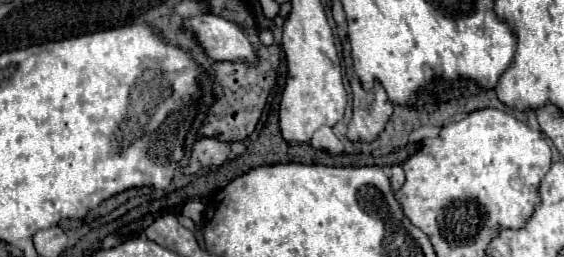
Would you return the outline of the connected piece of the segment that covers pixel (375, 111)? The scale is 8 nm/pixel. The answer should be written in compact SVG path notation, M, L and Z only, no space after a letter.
M354 73L348 75L352 87L352 105L354 117L348 125L348 139L356 141L374 141L386 127L392 115L392 103L386 97L386 91L380 83L372 91L364 91Z

